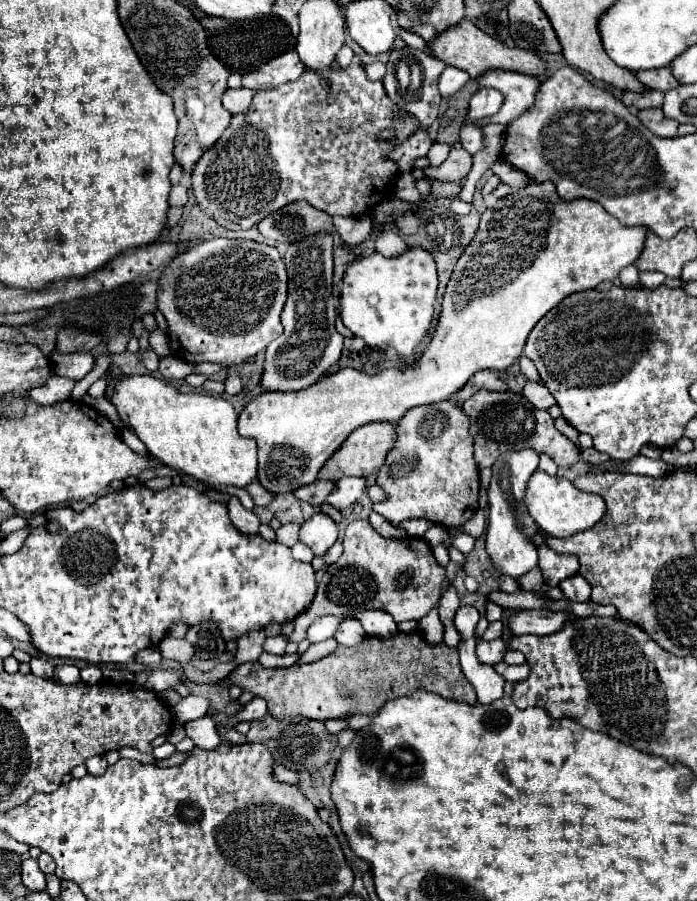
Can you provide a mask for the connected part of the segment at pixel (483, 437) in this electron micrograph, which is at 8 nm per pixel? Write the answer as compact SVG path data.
M479 391L471 399L467 399L461 409L469 417L469 433L475 445L475 463L479 469L491 467L497 457L505 451L517 451L531 447L537 453L547 453L557 465L571 465L579 459L579 449L555 429L553 419L547 411L535 409L523 395L515 395L509 391Z

